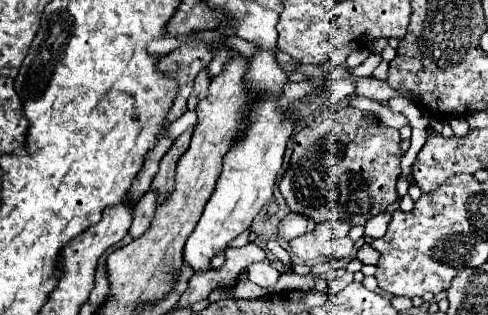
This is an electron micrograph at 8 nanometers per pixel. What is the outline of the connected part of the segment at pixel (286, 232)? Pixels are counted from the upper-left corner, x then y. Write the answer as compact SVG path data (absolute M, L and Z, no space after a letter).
M289 213L281 223L279 223L279 239L281 241L291 241L295 237L301 237L309 231L313 231L315 223L305 217L305 215L297 215L297 213Z

